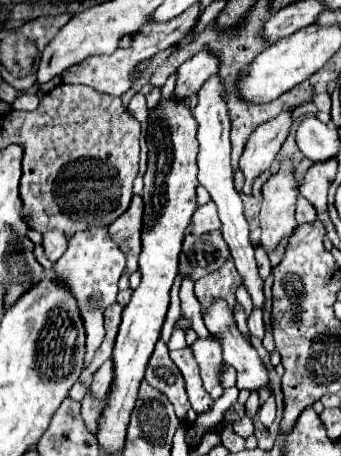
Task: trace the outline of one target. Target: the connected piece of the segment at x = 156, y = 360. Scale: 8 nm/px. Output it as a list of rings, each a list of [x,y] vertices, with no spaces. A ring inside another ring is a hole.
[[[157,342],[153,356],[149,360],[145,380],[149,386],[161,390],[169,402],[175,406],[175,414],[179,422],[187,424],[187,412],[189,412],[189,398],[185,394],[185,382],[181,378],[181,372],[169,358],[169,350],[165,342]]]

